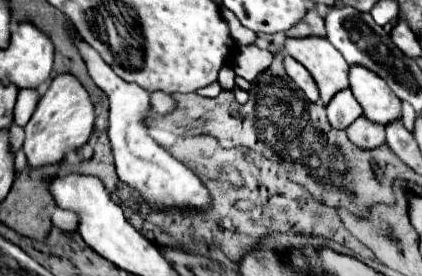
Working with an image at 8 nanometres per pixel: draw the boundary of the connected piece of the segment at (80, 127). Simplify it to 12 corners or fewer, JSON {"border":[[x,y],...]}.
{"border":[[74,76],[54,78],[24,126],[30,168],[80,150],[94,106]]}

